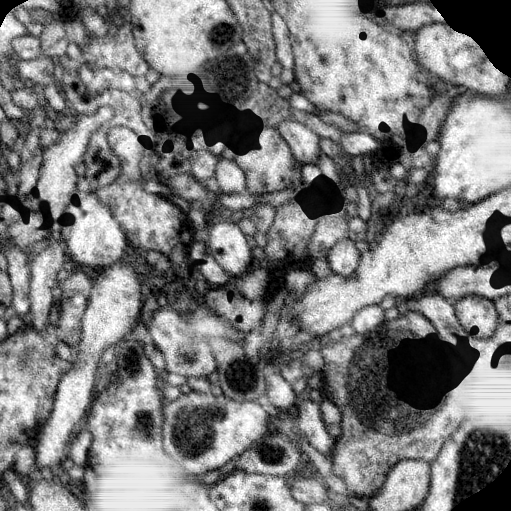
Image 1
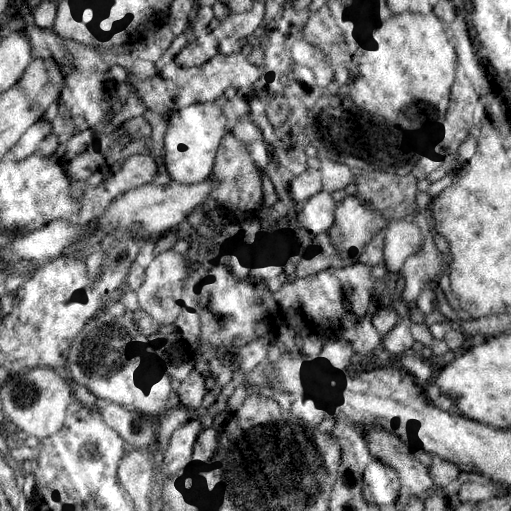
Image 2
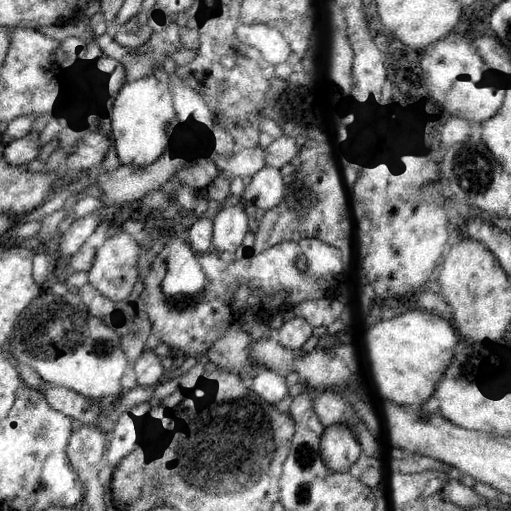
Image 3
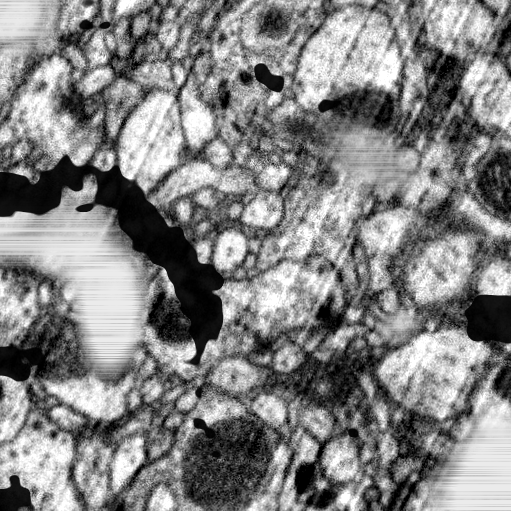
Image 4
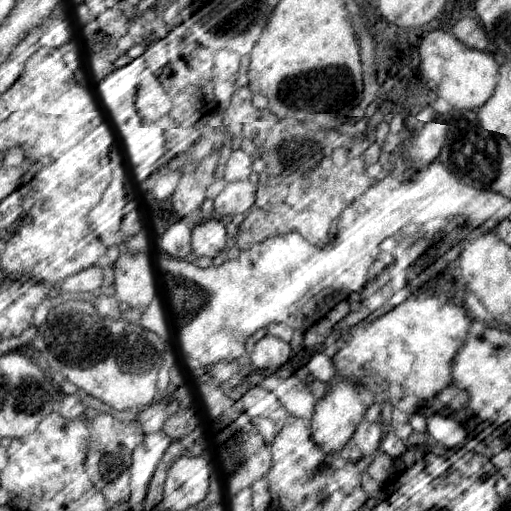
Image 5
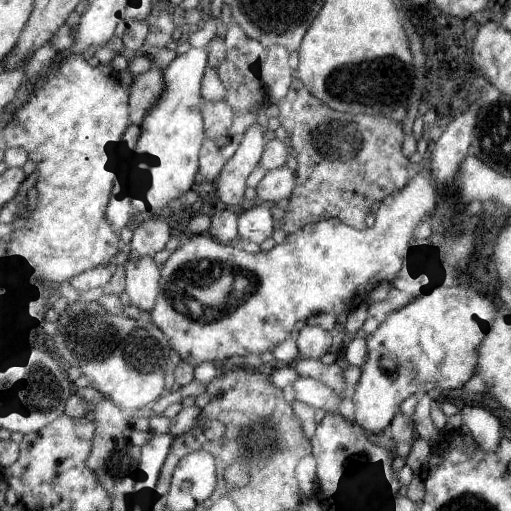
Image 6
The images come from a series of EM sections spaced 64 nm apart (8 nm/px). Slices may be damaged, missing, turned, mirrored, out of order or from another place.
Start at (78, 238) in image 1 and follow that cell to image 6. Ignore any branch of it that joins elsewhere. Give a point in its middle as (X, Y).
(165, 161)

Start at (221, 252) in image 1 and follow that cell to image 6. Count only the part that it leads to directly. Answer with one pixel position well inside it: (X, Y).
(256, 224)

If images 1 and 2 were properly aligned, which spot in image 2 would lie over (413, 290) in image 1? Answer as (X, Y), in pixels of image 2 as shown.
(356, 424)

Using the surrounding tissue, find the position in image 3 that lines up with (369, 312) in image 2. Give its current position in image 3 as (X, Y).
(327, 284)

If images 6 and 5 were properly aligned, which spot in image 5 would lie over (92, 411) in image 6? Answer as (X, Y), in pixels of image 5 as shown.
(82, 414)

